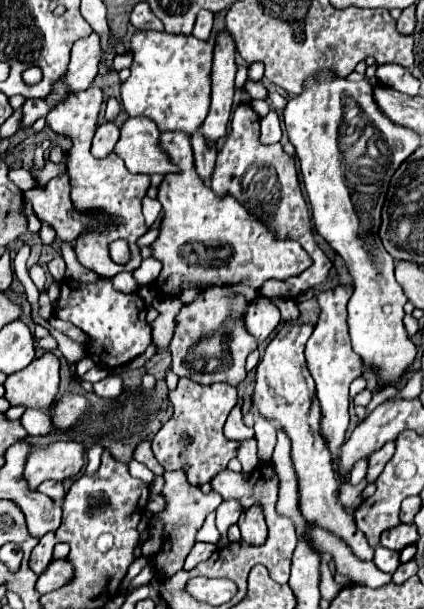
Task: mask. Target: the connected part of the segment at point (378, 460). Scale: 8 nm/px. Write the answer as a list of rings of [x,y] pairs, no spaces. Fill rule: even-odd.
[[[388,442],[386,446],[382,446],[378,452],[374,452],[374,454],[368,458],[368,474],[366,474],[368,484],[370,484],[370,482],[376,482],[376,478],[378,478],[380,472],[384,470],[386,462],[392,458],[392,454],[394,454],[394,442]]]

